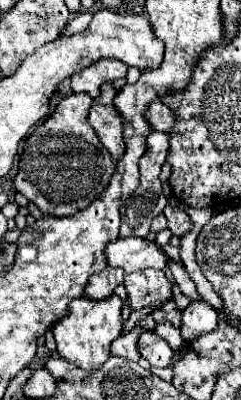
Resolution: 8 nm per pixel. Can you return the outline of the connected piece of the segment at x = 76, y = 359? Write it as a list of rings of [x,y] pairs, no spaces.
[[[111,294],[105,300],[91,300],[87,296],[75,298],[69,304],[69,316],[65,316],[53,326],[53,336],[57,342],[59,356],[85,370],[99,368],[109,358],[111,342],[123,332],[121,306],[123,306],[123,300],[117,294]]]

